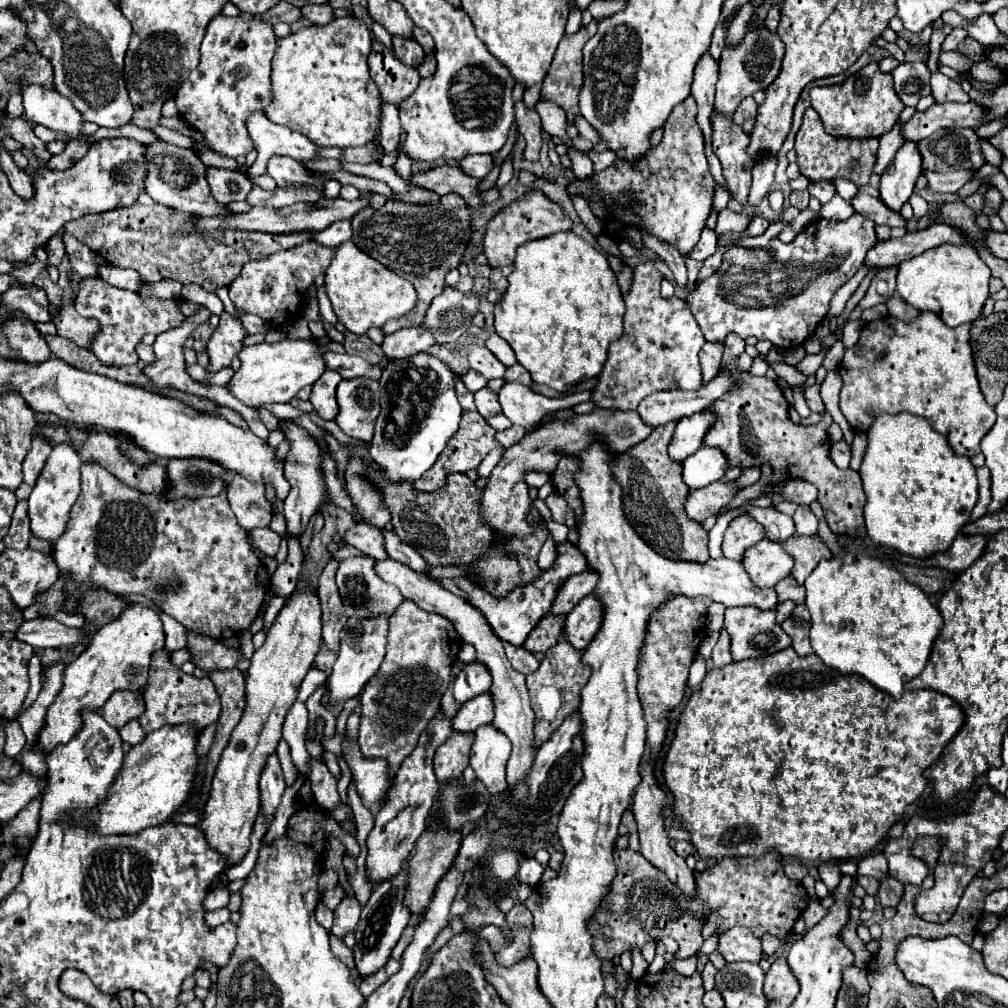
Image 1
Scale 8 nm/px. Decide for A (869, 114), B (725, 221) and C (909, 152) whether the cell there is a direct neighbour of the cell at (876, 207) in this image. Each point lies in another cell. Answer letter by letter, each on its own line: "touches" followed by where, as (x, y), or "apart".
A: apart
B: apart
C: touches (889, 207)

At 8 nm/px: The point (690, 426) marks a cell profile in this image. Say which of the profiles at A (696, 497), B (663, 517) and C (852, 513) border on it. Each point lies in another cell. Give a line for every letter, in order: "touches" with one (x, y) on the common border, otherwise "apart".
A: apart
B: touches (667, 447)
C: touches (711, 424)

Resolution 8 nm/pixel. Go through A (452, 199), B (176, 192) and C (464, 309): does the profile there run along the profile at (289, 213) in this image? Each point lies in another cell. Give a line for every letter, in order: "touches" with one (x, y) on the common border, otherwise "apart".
A: touches (359, 210)
B: touches (216, 215)
C: apart

